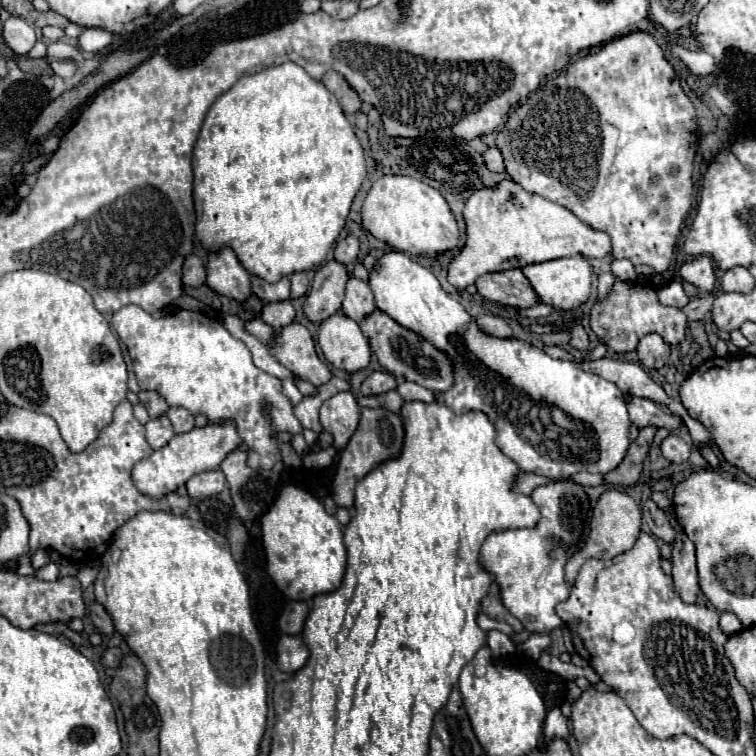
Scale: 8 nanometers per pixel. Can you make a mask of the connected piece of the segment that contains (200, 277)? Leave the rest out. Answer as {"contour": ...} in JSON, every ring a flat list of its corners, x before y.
{"contour":[[188,255,182,269,184,287,198,287,206,283,206,267,198,255]]}

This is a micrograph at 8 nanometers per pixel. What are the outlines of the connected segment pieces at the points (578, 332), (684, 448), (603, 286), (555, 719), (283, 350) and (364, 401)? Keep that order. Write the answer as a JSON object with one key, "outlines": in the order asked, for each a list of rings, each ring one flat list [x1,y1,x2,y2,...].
{"outlines":[[[574,329,572,335,570,335,570,347,574,351,582,351,582,353,588,353,590,351,590,339,586,335,584,329]],[[670,435,660,445,662,455,672,463,684,463,690,457,690,445,676,435]],[[602,273,598,277,598,297,606,297,608,291,612,289,612,283,614,283,614,275,612,273]],[[554,707,548,715,546,715,543,725,544,739,552,739,552,737,568,737,568,719,562,715,560,707]],[[296,321,274,331,272,341,266,347,278,363,290,369,296,377,310,381,314,387,324,385,332,377,330,369,318,359,314,351,312,335]],[[388,391,382,395,368,395,368,397,358,397,360,407,384,407,394,413,400,411,404,399,398,395,398,391]]]}

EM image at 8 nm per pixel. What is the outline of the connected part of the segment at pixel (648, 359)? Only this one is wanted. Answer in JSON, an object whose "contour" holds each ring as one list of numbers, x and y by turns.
{"contour":[[652,333,640,339,636,355,638,355,640,365,644,365,646,369,660,369,670,359,670,347,662,341,660,335]]}

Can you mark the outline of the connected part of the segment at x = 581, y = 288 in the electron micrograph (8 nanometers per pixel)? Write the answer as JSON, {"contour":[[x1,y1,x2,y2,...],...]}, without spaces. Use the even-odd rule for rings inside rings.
{"contour":[[572,255,572,257,552,259,552,261,544,261,544,263,536,263,536,265,526,265,526,267,522,267,522,273,524,273,524,277,528,277,532,289,536,289,540,303,552,305,556,311,572,313,582,303,586,303,590,297,594,269,584,255]]}

